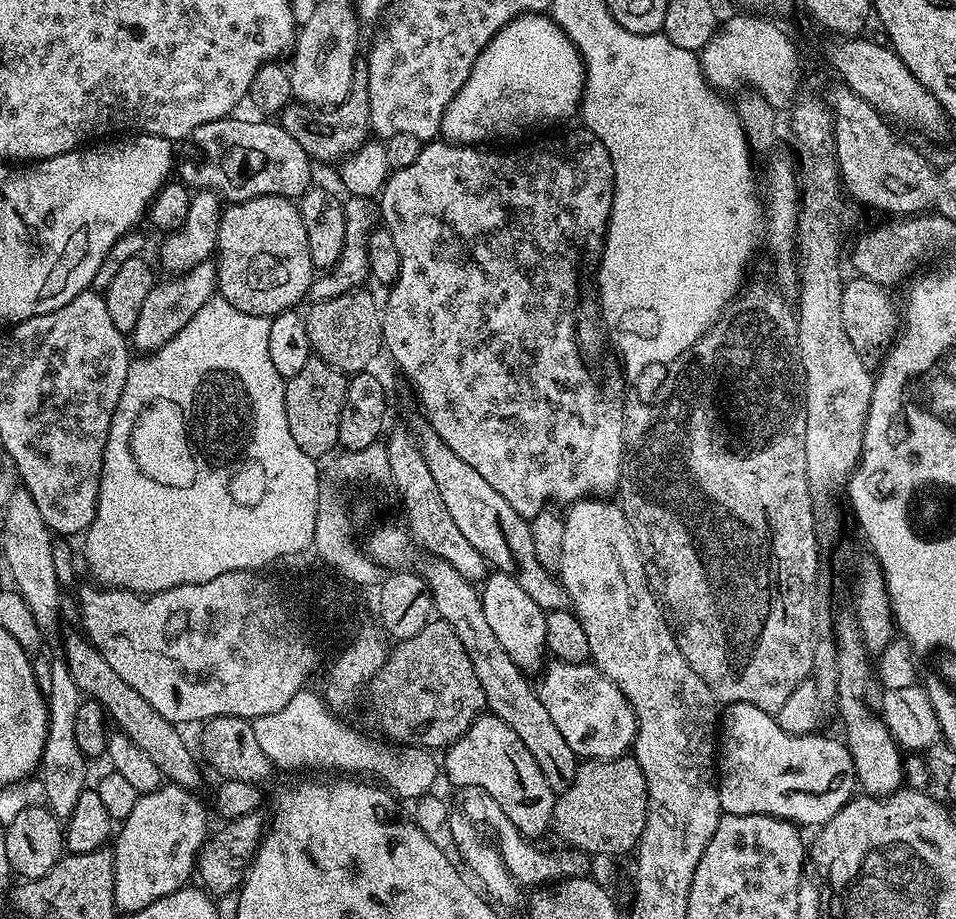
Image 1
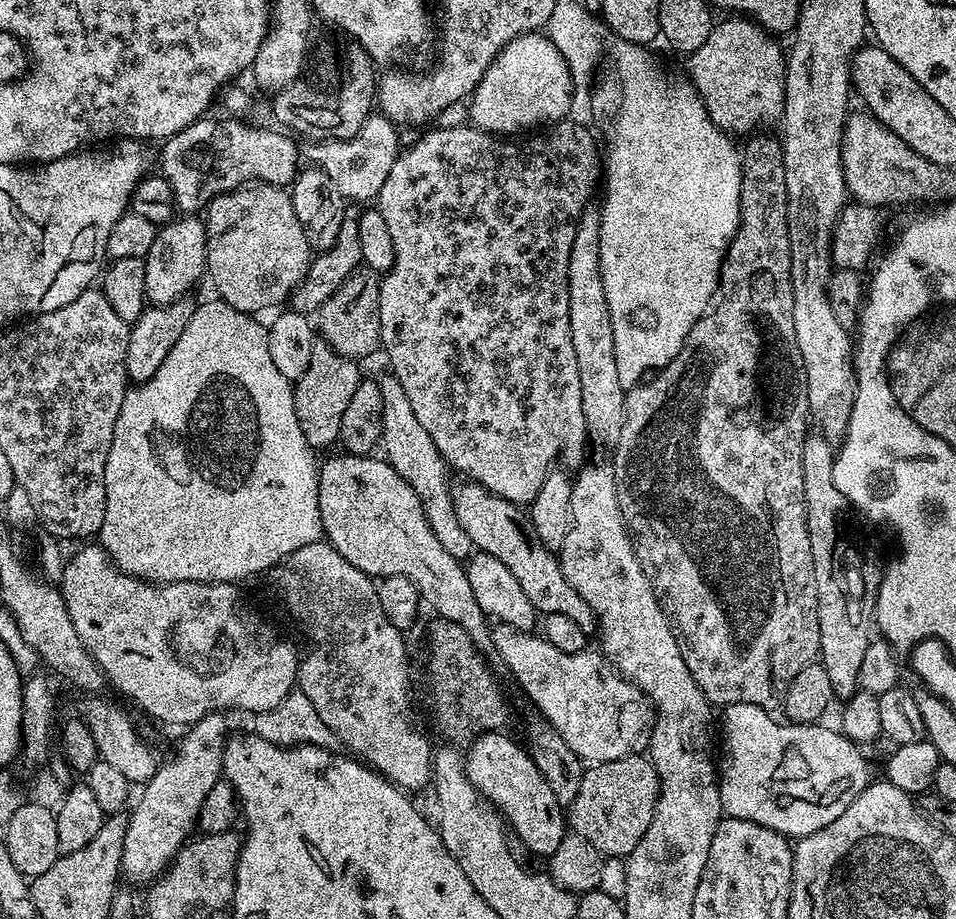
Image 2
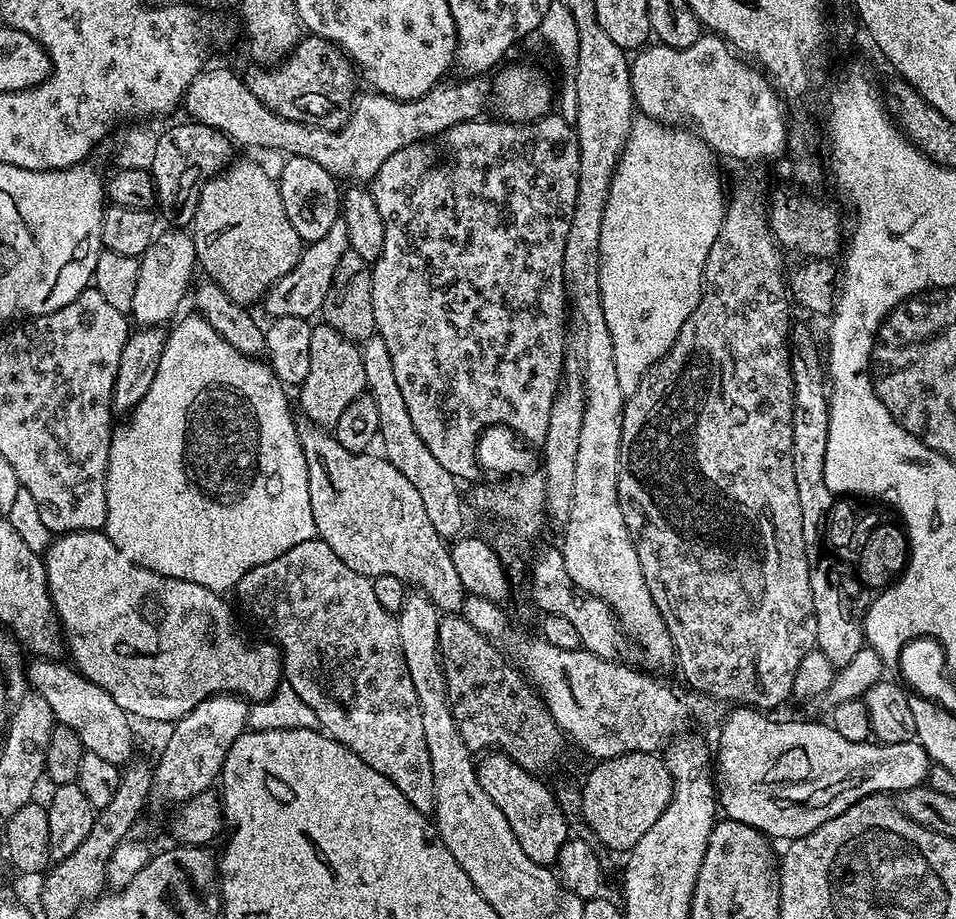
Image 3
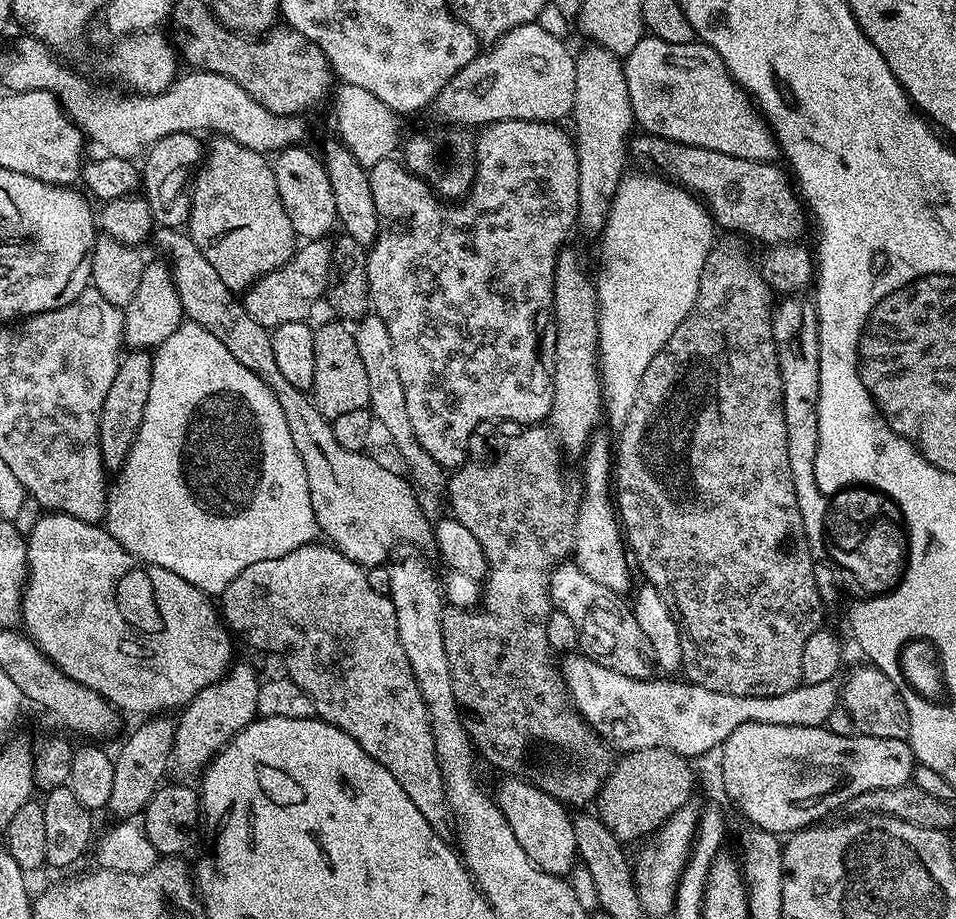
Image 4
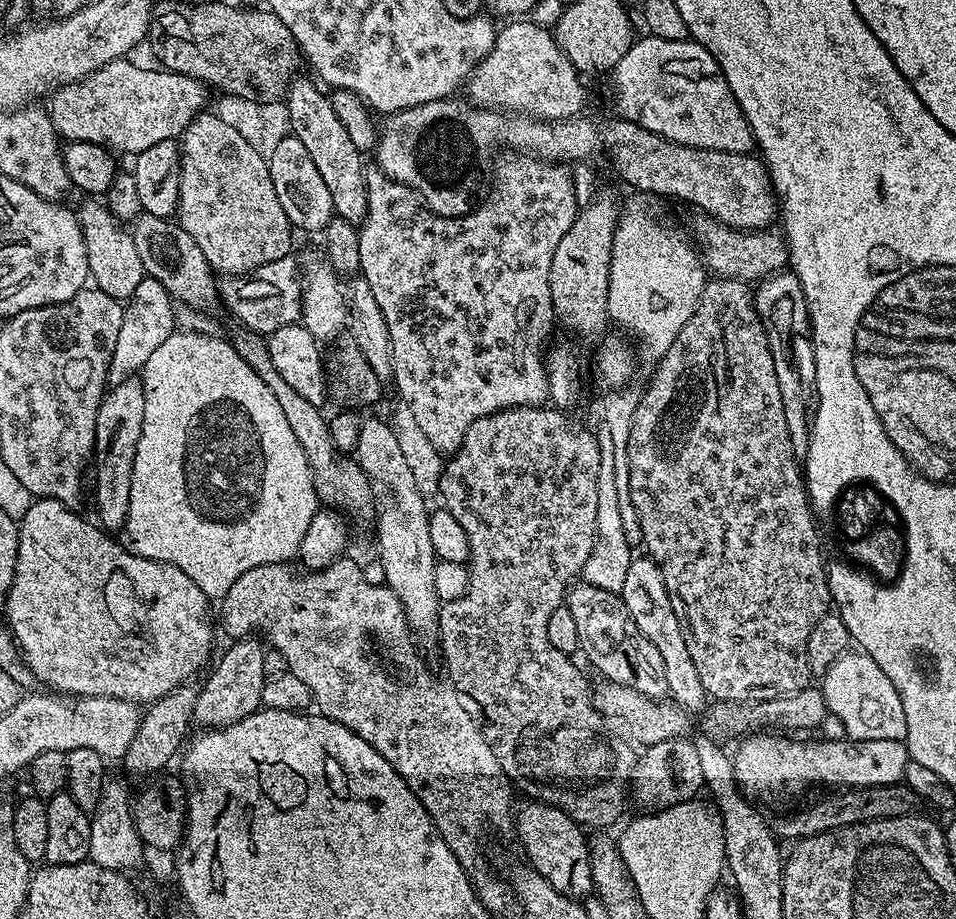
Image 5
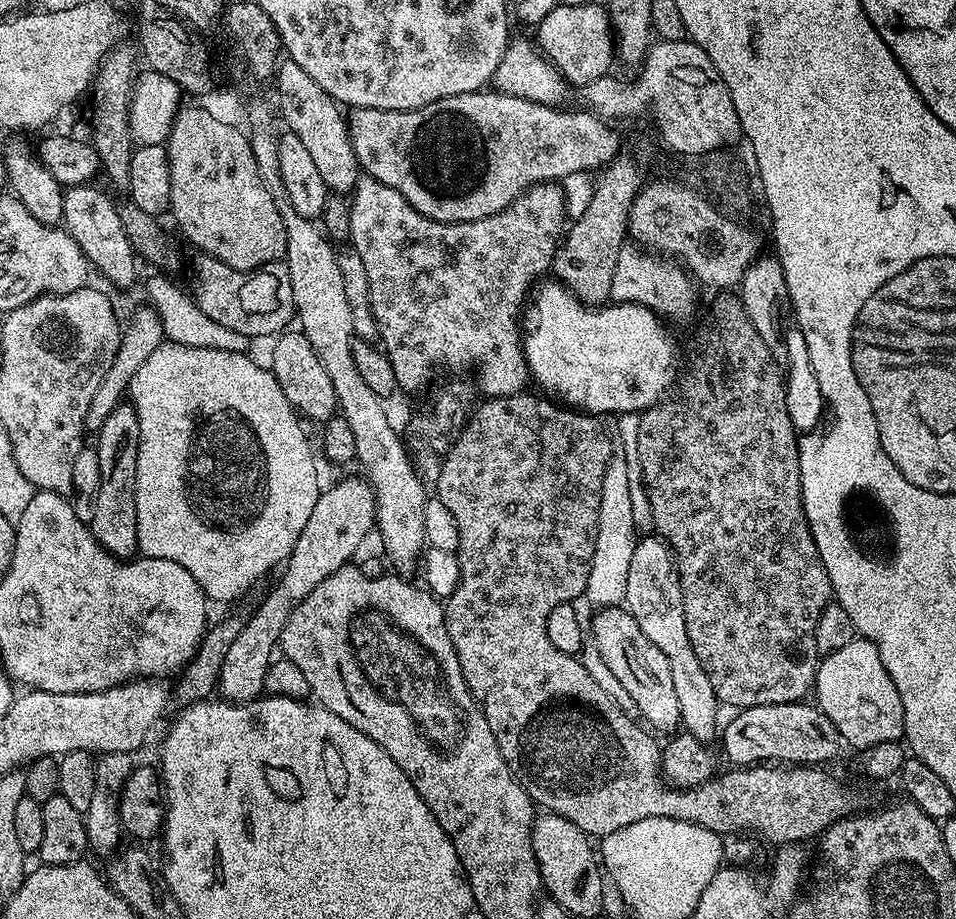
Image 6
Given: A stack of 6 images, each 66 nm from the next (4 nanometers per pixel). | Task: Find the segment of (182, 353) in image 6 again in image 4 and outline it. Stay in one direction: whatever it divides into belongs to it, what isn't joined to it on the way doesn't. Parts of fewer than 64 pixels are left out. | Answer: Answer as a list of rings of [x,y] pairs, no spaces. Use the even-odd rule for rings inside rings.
[[[191,322],[181,324],[174,334],[155,349],[152,358],[150,398],[146,398],[142,426],[115,480],[110,488],[106,517],[108,533],[131,556],[136,557],[137,561],[170,570],[178,574],[178,578],[186,578],[186,582],[190,582],[199,592],[212,598],[219,597],[220,593],[226,590],[226,586],[230,586],[230,582],[234,582],[234,578],[238,578],[238,574],[246,570],[246,566],[254,566],[254,562],[266,562],[270,558],[282,558],[282,554],[290,554],[290,550],[298,550],[298,546],[313,543],[318,536],[314,510],[311,509],[310,504],[306,470],[303,469],[302,458],[299,457],[298,450],[294,448],[293,439],[290,438],[285,415],[270,386],[258,374],[252,373],[236,361],[234,355],[230,354],[226,346],[214,338],[209,330]]]

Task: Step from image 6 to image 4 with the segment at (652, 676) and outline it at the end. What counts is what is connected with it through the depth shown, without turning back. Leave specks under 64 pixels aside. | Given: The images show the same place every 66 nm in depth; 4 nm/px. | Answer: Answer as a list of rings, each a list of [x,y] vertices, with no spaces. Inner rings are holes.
[[[565,562],[552,572],[548,597],[555,611],[566,614],[566,618],[574,622],[574,630],[578,630],[578,648],[583,655],[606,666],[606,670],[618,670],[618,674],[635,680],[649,679],[657,671],[654,648],[635,621],[629,601],[624,601],[621,593],[606,590],[606,586],[582,574],[575,562]]]

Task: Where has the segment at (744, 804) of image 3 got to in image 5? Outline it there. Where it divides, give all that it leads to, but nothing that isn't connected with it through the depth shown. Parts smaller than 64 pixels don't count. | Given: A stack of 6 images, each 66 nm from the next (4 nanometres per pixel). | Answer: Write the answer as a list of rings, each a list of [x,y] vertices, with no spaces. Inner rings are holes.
[[[774,736],[745,737],[733,753],[735,778],[737,785],[751,795],[754,794],[796,794],[814,786],[830,786],[829,788],[861,788],[866,785],[892,785],[901,783],[906,766],[910,759],[907,745],[896,739],[870,740],[825,740],[818,738],[816,742],[796,742]]]

